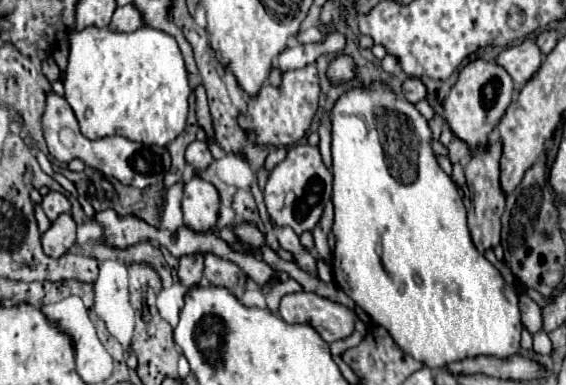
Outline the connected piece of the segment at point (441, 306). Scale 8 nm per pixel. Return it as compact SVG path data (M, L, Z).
M371 82L365 88L349 88L345 94L341 94L331 110L331 152L333 152L333 206L335 206L335 222L333 222L333 234L337 240L337 246L333 250L333 276L337 286L365 312L371 316L373 322L383 326L387 332L391 332L393 340L403 348L403 352L415 356L415 360L423 362L429 368L445 368L451 362L459 362L463 358L471 356L499 356L507 358L519 352L521 342L521 310L519 310L519 296L515 288L511 288L505 278L501 282L501 272L485 260L475 244L471 242L471 234L467 228L467 212L463 206L463 200L457 192L457 186L453 180L443 172L439 166L435 152L431 148L433 132L429 128L427 118L415 108L413 102L409 102L403 94L397 94L387 82Z

